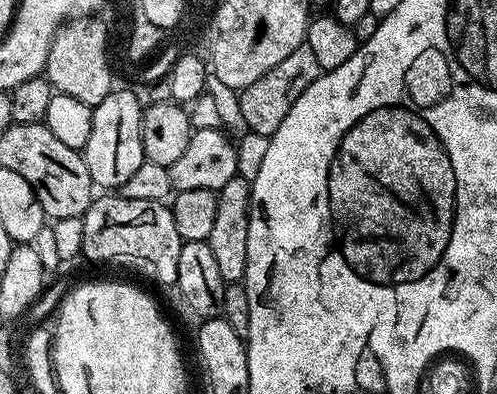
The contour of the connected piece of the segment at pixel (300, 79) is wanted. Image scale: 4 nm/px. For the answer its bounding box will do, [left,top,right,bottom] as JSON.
[239,42,322,136]

